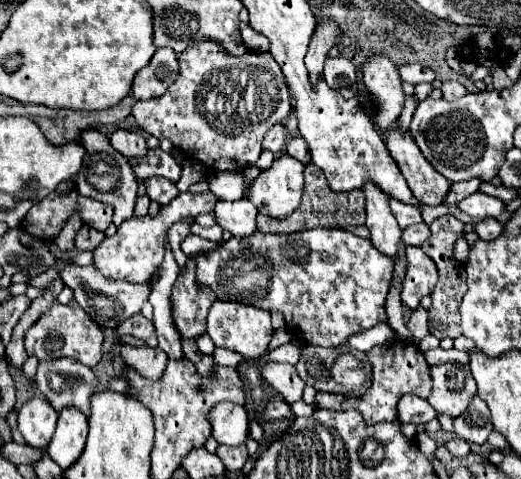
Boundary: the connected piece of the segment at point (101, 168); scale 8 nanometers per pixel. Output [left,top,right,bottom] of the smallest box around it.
[76,129,138,227]

